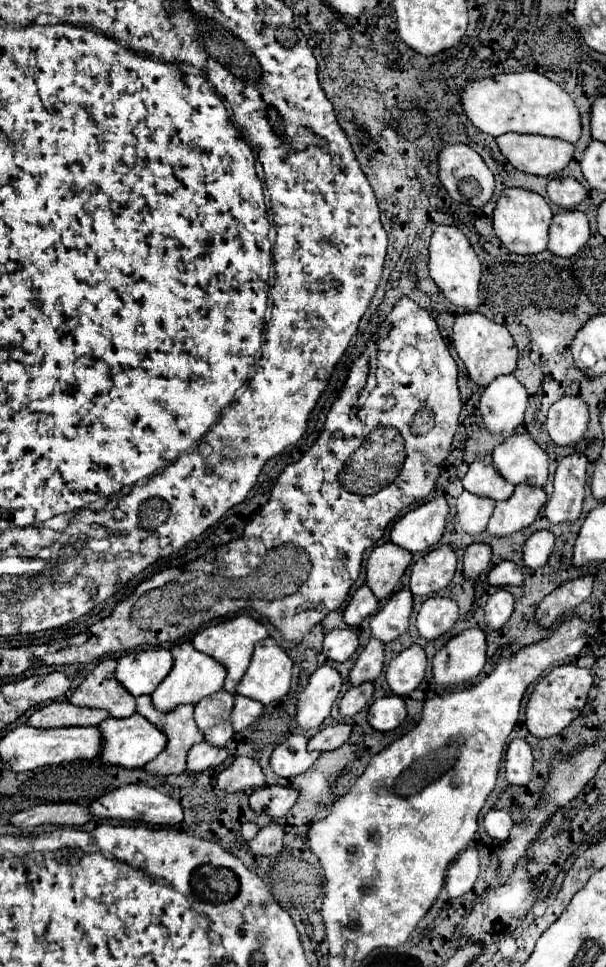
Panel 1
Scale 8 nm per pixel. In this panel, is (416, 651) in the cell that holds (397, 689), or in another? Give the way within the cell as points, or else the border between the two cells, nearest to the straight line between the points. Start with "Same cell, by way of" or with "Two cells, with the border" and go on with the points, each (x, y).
Same cell, by way of (408, 686)

